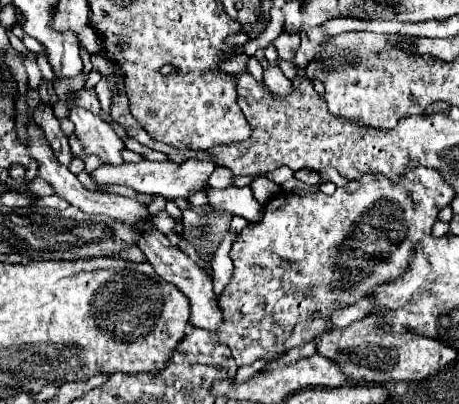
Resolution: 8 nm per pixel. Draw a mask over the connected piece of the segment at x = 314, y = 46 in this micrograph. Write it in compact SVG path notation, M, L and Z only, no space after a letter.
M316 26L314 30L308 30L302 28L302 44L300 48L294 52L294 64L296 68L304 68L310 60L314 60L316 56L320 56L320 50L322 50L322 40L324 40L326 34L322 34L322 28Z

